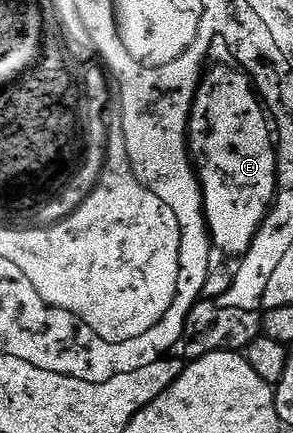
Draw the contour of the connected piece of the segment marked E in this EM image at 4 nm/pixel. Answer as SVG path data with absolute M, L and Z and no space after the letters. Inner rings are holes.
M216 70L215 74L212 74L207 80L207 84L203 86L203 90L195 93L195 99L191 105L191 118L187 122L187 149L191 155L195 175L199 177L199 186L203 189L203 217L207 220L207 232L211 236L212 247L218 253L220 250L223 254L236 254L236 256L246 254L249 247L254 244L255 236L259 233L261 224L272 208L277 189L277 142L273 137L273 126L269 121L268 111L252 83L250 74L239 77L227 70Z

